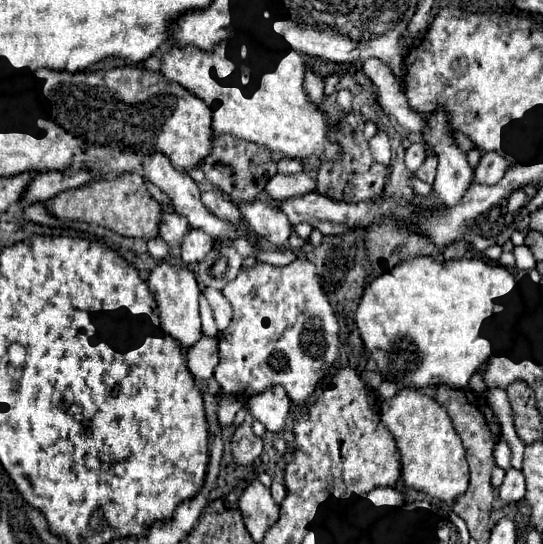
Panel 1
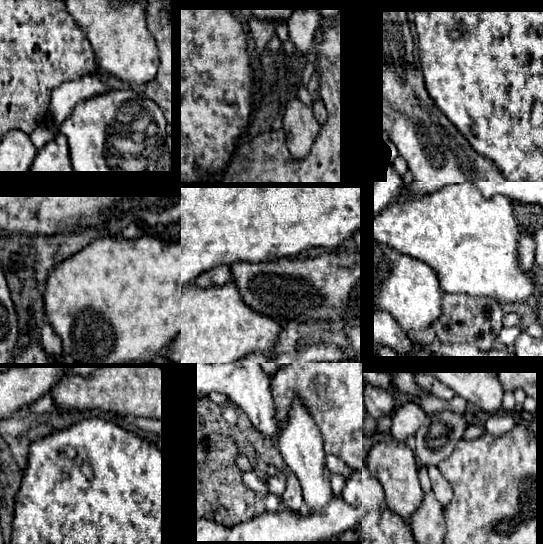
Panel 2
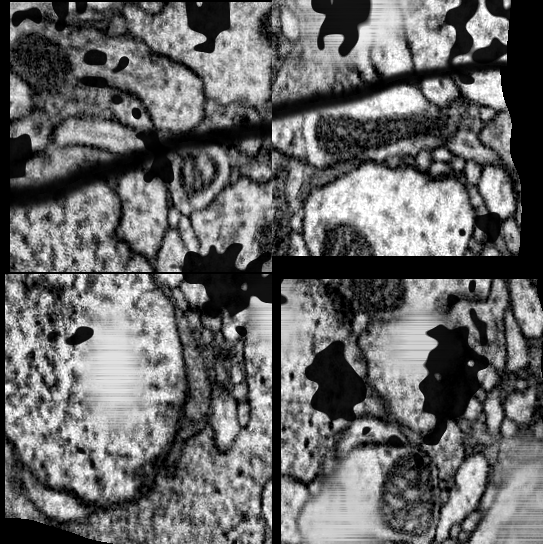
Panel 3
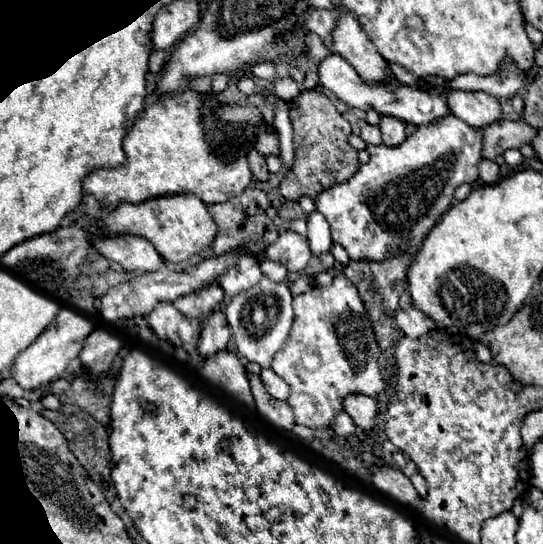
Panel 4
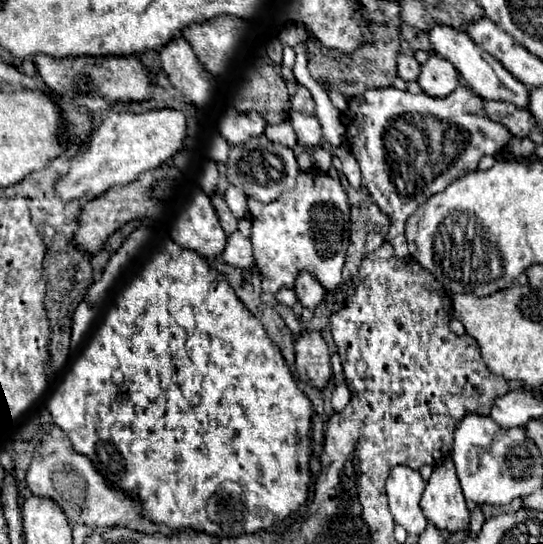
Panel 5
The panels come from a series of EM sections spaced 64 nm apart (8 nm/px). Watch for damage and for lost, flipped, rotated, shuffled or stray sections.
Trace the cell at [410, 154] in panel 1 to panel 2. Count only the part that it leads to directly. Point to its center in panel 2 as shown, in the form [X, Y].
[277, 484]

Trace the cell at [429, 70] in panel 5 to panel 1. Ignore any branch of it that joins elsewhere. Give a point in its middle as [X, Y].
[427, 172]

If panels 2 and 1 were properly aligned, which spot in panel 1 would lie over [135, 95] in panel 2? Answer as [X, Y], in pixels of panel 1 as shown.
[441, 507]

